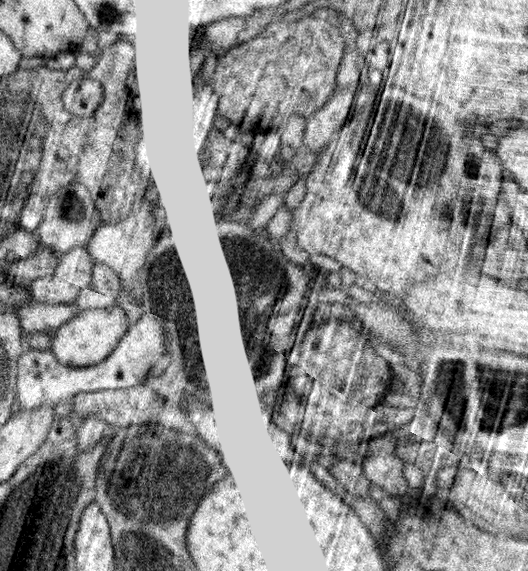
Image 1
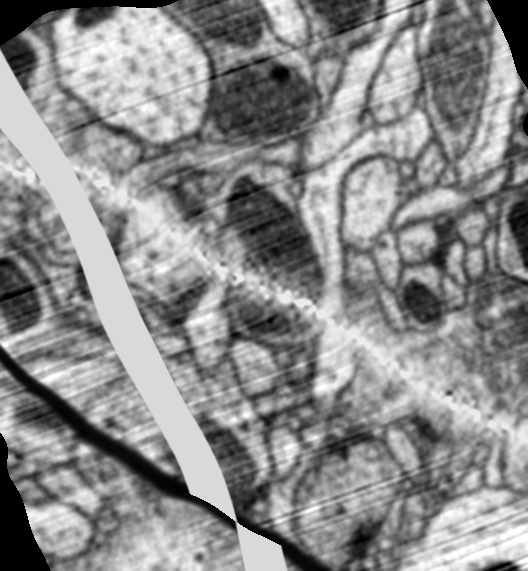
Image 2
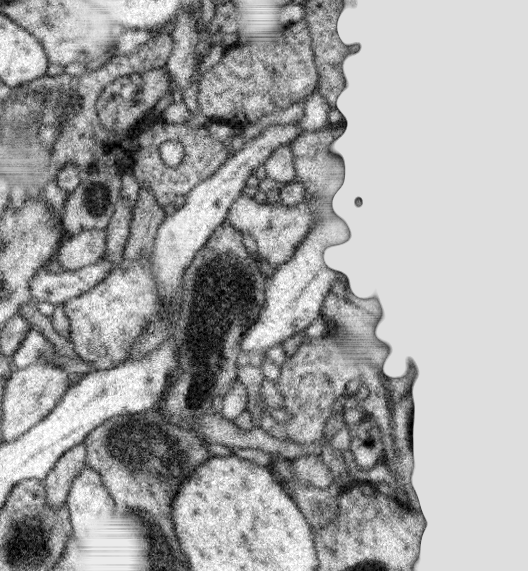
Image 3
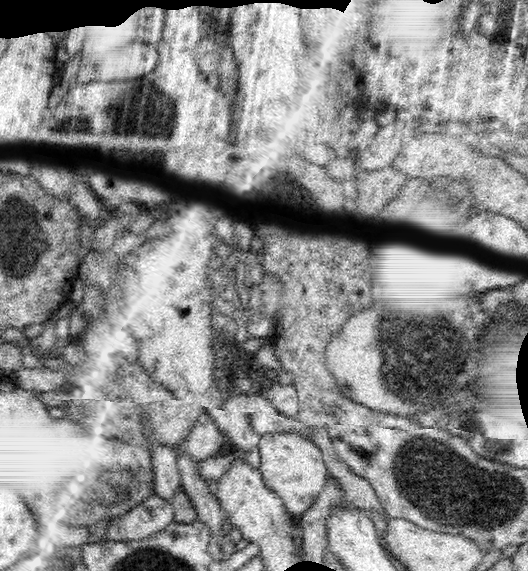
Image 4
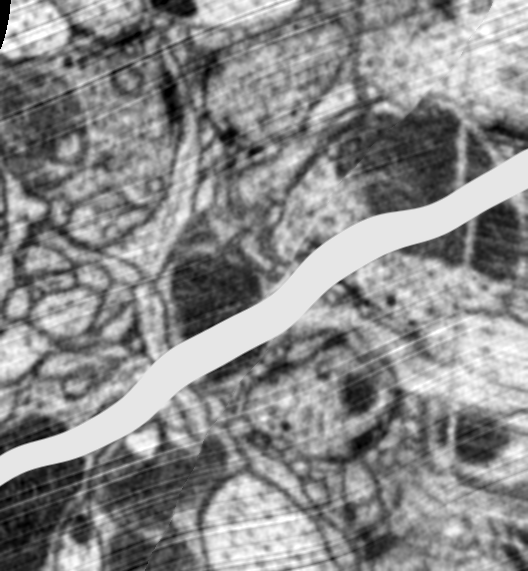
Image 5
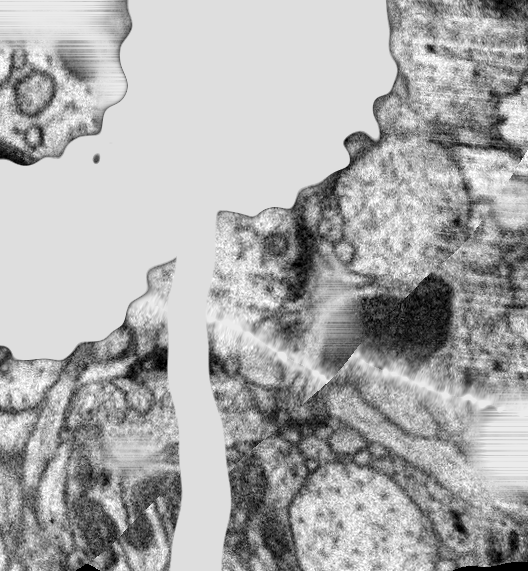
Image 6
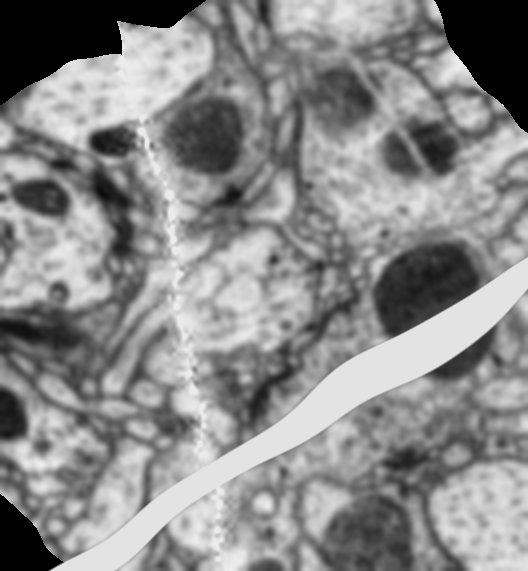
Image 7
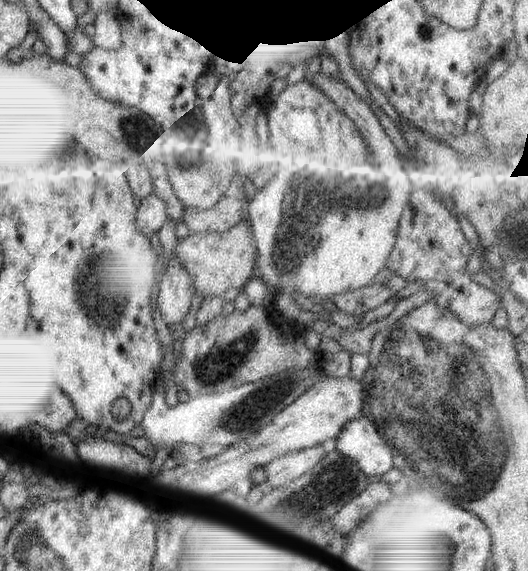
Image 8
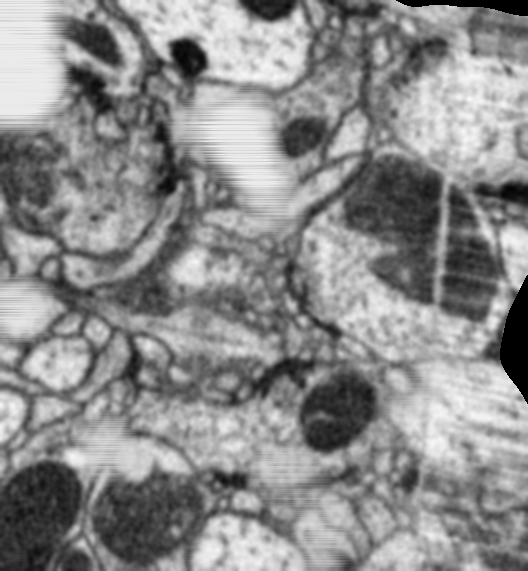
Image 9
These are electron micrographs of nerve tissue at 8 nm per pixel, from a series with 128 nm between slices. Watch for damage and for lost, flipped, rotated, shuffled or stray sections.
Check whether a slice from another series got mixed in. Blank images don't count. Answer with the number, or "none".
8

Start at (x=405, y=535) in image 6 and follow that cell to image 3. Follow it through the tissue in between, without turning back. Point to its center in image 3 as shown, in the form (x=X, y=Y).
(x=250, y=549)

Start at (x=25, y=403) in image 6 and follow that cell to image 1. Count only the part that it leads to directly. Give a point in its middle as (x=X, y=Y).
(x=93, y=335)

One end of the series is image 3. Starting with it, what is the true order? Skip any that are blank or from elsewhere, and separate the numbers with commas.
3, 2, 1, 5, 9, 4, 7, 6

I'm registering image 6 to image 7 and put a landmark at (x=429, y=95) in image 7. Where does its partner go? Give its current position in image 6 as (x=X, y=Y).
(x=468, y=184)

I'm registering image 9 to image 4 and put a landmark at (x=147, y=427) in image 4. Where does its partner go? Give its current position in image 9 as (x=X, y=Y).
(x=98, y=225)

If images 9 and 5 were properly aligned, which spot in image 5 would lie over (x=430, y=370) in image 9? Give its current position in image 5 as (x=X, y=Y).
(x=457, y=334)

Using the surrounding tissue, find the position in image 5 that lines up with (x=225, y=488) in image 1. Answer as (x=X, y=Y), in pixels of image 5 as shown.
(x=234, y=474)

